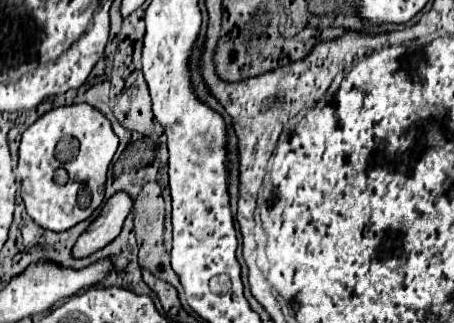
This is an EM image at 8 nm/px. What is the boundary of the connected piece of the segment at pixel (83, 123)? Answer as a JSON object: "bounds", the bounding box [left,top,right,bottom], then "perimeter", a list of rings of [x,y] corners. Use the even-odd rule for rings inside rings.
{"bounds":[19,103,117,233],"perimeter":[[[87,103],[57,107],[39,117],[23,133],[19,147],[21,199],[29,217],[39,227],[55,233],[89,219],[103,203],[107,169],[117,151],[117,141],[109,119]],[[59,167],[69,173],[69,181],[63,187],[53,183],[53,173]]]}

